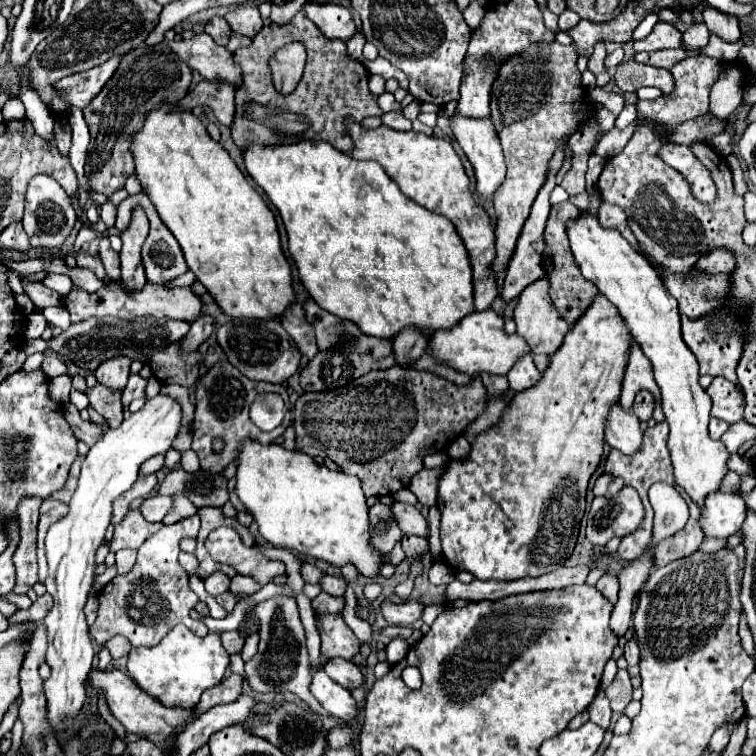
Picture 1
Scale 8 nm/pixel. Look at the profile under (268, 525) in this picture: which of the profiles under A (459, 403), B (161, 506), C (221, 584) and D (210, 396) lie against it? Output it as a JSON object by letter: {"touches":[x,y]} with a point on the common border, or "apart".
{"A":{"touches":[358,480]},"B":"apart","C":"apart","D":{"touches":[254,440]}}

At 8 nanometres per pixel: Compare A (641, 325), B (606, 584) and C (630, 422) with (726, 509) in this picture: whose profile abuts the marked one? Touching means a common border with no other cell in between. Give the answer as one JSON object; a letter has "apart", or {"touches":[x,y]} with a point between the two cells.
{"A":{"touches":[708,494]},"B":"apart","C":"apart"}

